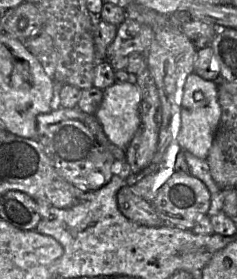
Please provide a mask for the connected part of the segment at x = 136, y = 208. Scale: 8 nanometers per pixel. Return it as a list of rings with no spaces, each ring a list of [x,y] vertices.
[[[127,186],[118,191],[117,204],[121,214],[132,222],[150,227],[165,224],[152,204],[135,195]]]

